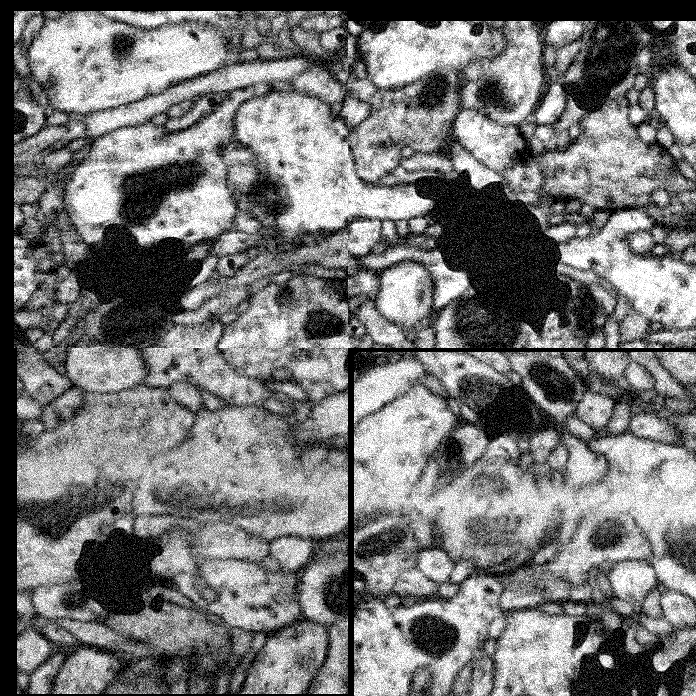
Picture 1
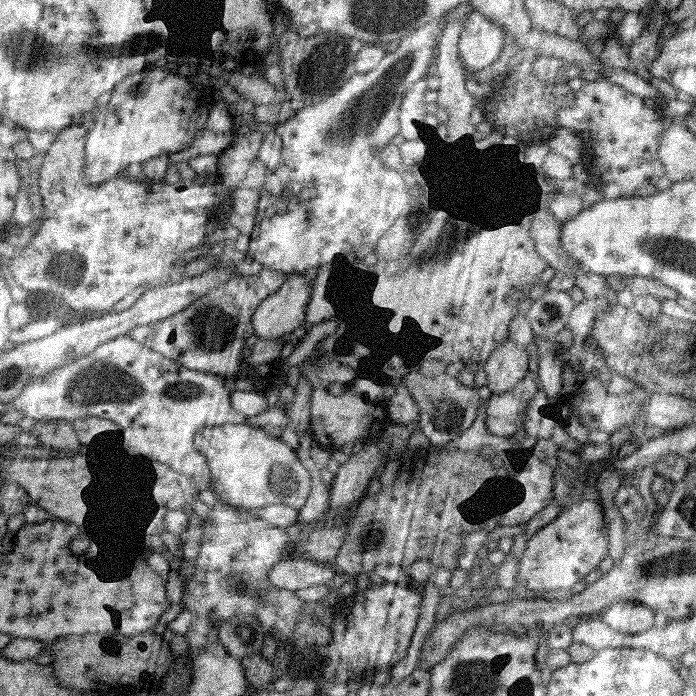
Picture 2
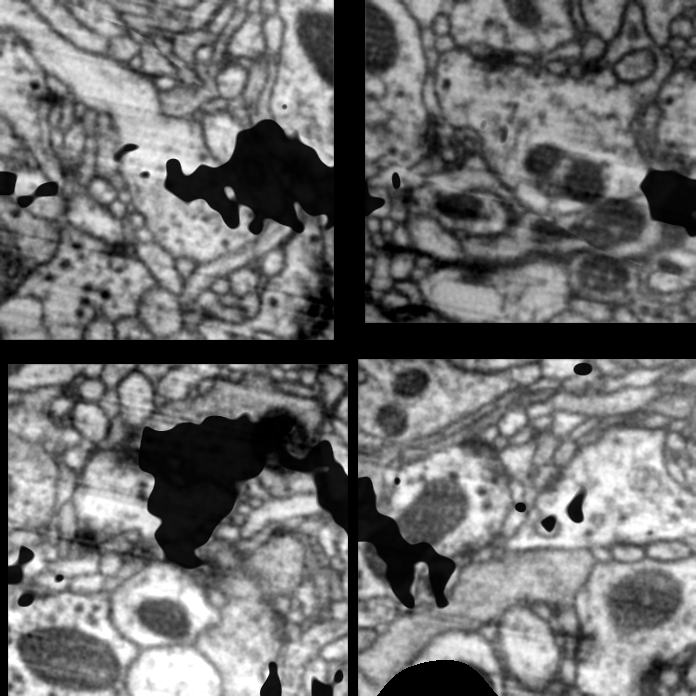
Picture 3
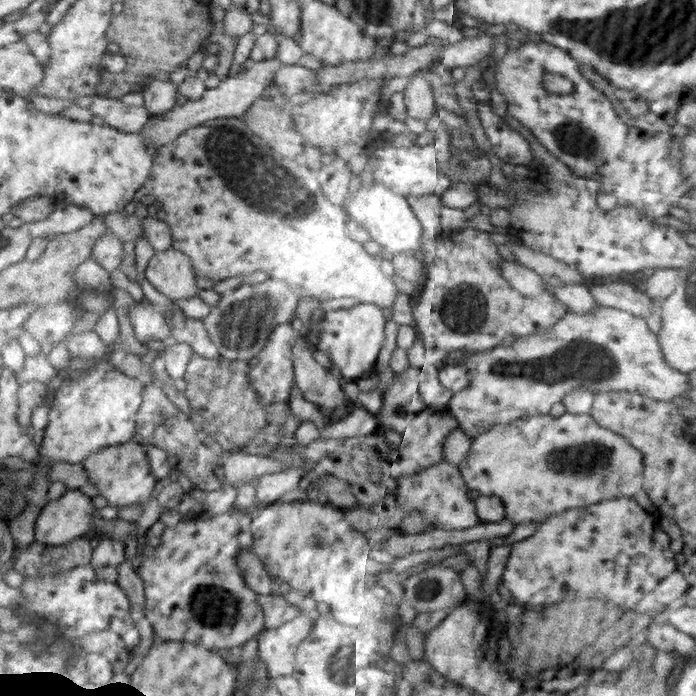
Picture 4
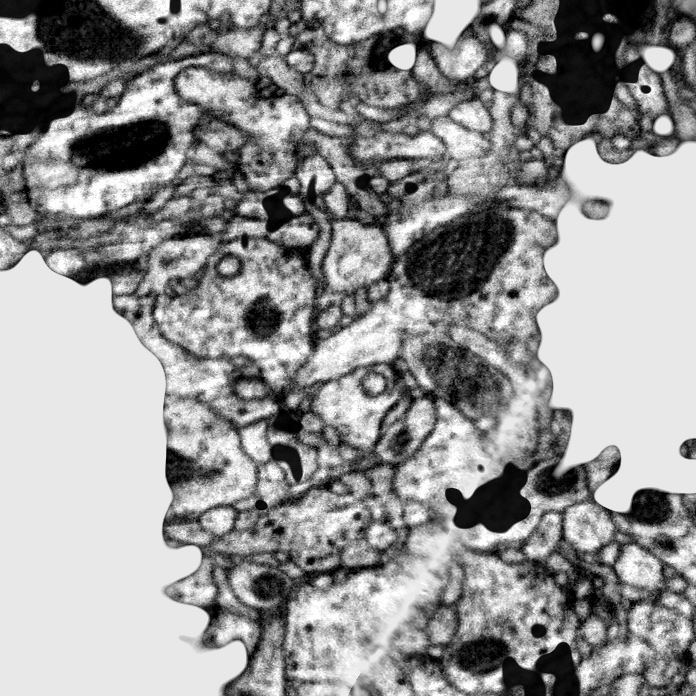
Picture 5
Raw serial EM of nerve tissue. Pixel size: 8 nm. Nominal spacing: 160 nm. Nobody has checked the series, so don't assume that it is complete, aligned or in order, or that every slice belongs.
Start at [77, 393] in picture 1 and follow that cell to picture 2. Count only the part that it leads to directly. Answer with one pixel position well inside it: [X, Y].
[161, 406]

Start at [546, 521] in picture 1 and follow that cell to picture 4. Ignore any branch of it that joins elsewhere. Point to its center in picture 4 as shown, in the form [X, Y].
[270, 380]

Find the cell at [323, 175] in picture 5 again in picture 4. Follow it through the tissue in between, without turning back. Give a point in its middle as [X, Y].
[418, 98]

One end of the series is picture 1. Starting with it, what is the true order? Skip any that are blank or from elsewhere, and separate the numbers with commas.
1, 5, 4, 2, 3

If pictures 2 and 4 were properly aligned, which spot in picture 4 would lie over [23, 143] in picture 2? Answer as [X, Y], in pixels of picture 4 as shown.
[661, 119]

